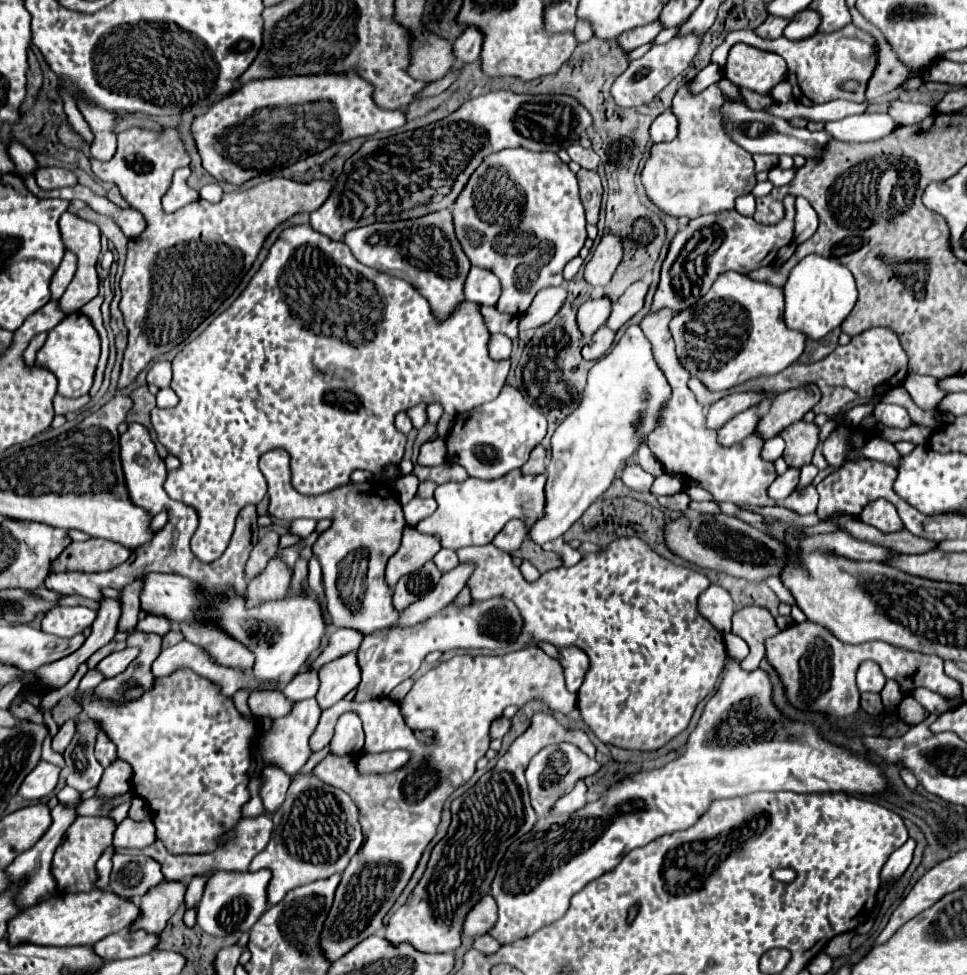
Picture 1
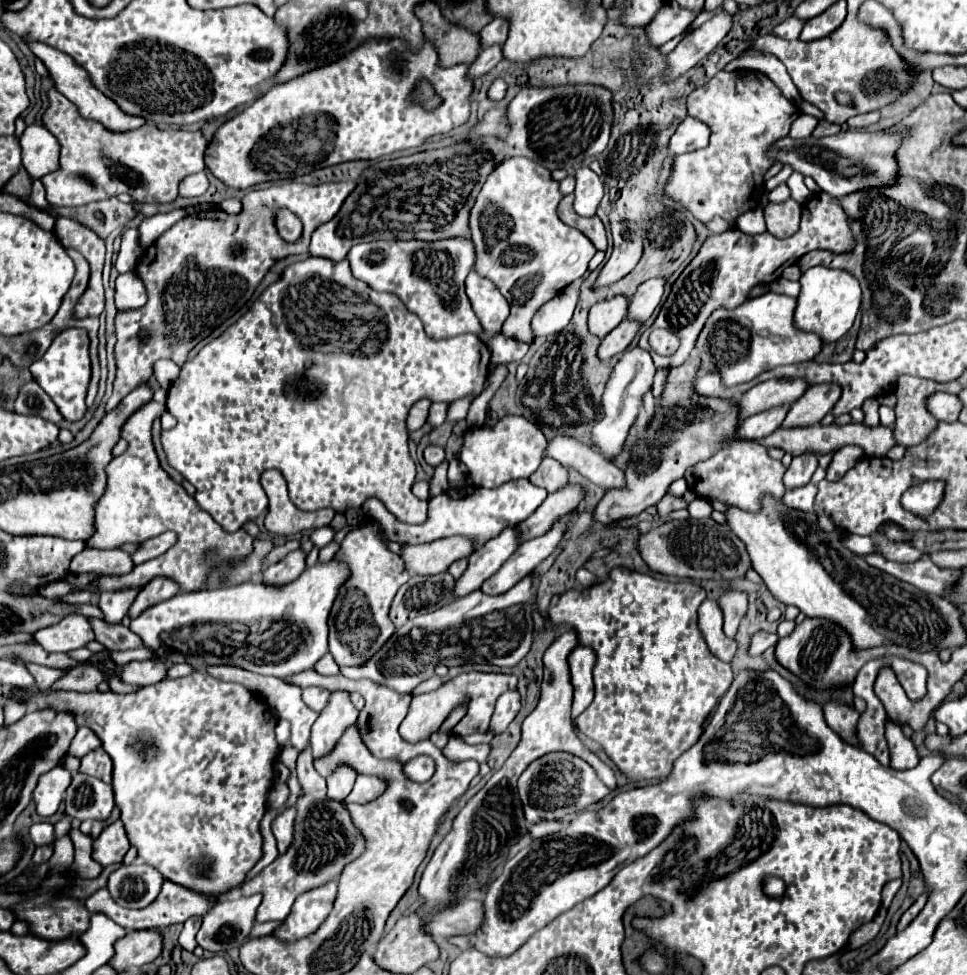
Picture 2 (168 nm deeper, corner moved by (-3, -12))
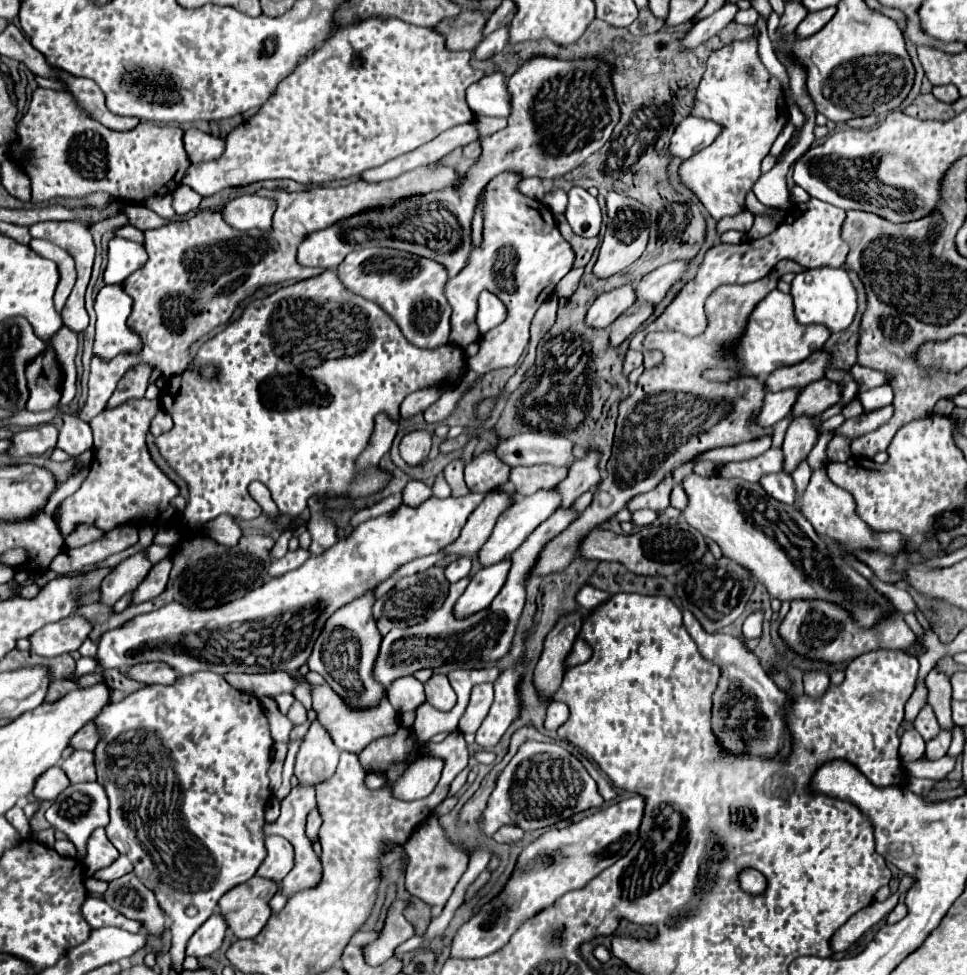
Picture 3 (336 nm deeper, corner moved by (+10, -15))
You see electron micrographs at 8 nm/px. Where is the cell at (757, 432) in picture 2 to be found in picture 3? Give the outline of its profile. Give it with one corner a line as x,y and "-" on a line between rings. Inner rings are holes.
786,389
786,391
780,391
780,393
766,393
764,407
762,407
762,413
758,417
758,423
762,427
772,427
780,419
784,419
792,411
792,407
798,399
798,393
800,393
800,389

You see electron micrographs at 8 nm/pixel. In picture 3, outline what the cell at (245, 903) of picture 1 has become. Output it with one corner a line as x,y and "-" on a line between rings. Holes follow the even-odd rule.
214,913
188,941
186,955
192,957
208,957
212,955
224,941
226,933
226,921
220,913

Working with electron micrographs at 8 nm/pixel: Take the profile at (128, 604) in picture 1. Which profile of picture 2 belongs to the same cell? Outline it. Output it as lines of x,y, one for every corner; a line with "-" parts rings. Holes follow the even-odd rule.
153,578
151,582
147,582
147,584
139,590
135,602
133,602
131,608
129,608
129,618
133,620
133,618
139,616
143,610
147,610
151,604
159,604
159,602
163,602
163,600
175,596
177,592
179,592
177,582
173,582
173,580
169,580
169,578

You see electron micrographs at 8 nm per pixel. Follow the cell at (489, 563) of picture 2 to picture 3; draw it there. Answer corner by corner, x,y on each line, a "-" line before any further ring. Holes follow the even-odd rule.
542,489
542,491
536,491
530,497
520,497
510,509
506,509
500,515
500,519
498,519
498,523
494,527
494,533
484,543
484,547
478,551
478,561
486,567
486,565
494,565
494,563
510,557
528,539
528,535
560,507
560,501
562,499
556,493
556,489

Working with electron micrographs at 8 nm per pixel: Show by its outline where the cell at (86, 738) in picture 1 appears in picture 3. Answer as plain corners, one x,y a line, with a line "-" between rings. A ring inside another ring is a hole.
96,781
70,785
48,807
46,819
48,819
48,823
52,823
54,829
60,829
62,833
66,833
66,837
74,843
74,847
78,851
76,857
82,859
86,855
86,841
88,841
90,833
98,827
106,827
106,823
108,823
108,797
106,797
106,791

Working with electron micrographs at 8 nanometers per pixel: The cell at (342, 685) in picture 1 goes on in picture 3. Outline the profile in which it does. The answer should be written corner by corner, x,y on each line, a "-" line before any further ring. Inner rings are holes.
314,721
300,745
294,775
302,787
316,787
334,775
338,757
340,751
332,743
328,731
318,721

